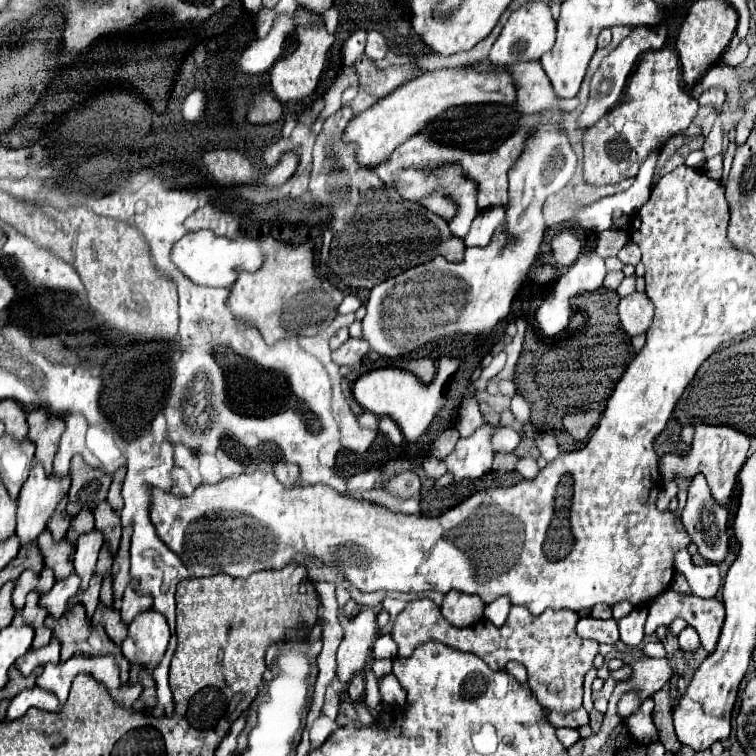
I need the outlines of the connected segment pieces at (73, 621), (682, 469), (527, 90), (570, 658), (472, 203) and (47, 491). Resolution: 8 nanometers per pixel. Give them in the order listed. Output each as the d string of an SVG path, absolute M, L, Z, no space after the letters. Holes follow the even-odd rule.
M82 604L70 608L60 618L46 618L46 626L54 630L54 636L62 642L62 660L68 660L74 652L84 654L102 654L110 652L116 656L116 662L120 666L120 680L122 684L128 682L128 670L130 664L124 658L120 646L110 642L102 626L92 626L92 622L86 618L86 608ZM96 638L96 640L94 640ZM100 646L100 648L98 648Z
M696 426L694 428L694 438L692 438L692 446L686 454L676 456L676 454L666 454L660 458L658 470L664 482L676 480L676 478L688 478L692 480L696 474L704 474L712 498L720 504L720 506L728 506L730 496L734 492L736 486L736 478L740 468L746 462L746 452L750 448L750 440L746 438L746 434L730 428L730 426Z
M532 60L532 62L520 62L520 66L510 68L514 74L514 80L518 84L518 114L526 116L526 114L534 114L538 110L546 110L554 104L560 104L566 110L576 110L580 100L572 98L572 100L558 100L554 96L552 84L548 80L548 76L544 74L540 62Z
M420 598L408 602L406 608L396 616L390 636L398 644L398 654L402 658L408 658L418 642L438 640L450 648L476 654L492 670L502 670L510 660L522 662L528 668L528 684L540 706L546 710L570 712L582 706L582 680L598 654L596 640L584 640L576 634L578 620L580 616L572 610L546 610L540 616L532 616L528 608L512 606L504 626L500 628L484 618L468 628L454 628L430 598Z
M444 166L444 168L436 168L436 170L414 170L414 168L408 168L408 170L402 170L400 176L398 176L396 192L400 192L400 196L404 196L406 200L418 202L420 196L424 196L426 192L436 192L436 190L444 190L458 204L458 212L450 220L450 232L452 232L452 236L464 238L466 232L468 232L468 226L472 224L472 220L478 214L478 208L476 208L476 184L472 180L468 180L466 176L462 176L458 166Z
M34 464L30 468L30 476L18 496L16 534L22 544L38 538L68 488L70 476L48 476L40 464Z

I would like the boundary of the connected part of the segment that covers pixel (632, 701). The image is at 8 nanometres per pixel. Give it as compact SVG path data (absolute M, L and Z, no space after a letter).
M636 692L624 694L622 700L620 700L620 704L618 704L618 710L620 710L620 714L622 714L624 720L626 720L632 712L636 712L638 708L640 708L640 702L638 702L638 698L636 698Z

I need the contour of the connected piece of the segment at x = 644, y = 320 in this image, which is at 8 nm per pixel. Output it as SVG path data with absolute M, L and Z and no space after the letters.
M634 292L630 296L624 296L618 304L618 314L620 314L620 322L622 328L630 334L630 336L638 336L644 334L650 324L652 324L652 302L646 294L642 292Z

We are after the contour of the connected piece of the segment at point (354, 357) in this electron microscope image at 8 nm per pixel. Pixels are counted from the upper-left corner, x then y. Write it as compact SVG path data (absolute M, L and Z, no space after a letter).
M348 338L340 348L336 348L332 352L332 360L338 366L354 366L356 362L360 362L366 352L368 352L368 342L364 338Z

